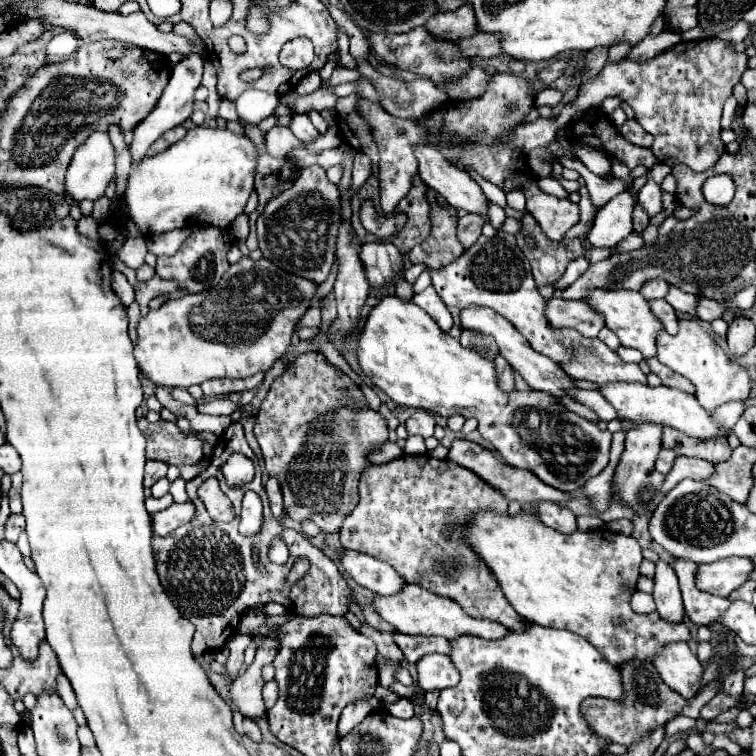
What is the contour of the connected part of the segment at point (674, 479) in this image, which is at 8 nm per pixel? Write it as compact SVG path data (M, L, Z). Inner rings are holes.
M677 456L677 460L673 462L673 468L669 470L669 474L663 480L661 492L669 492L671 488L675 488L681 480L685 478L693 478L693 480L705 480L707 476L713 474L713 464L705 462L701 458L687 458L687 456Z

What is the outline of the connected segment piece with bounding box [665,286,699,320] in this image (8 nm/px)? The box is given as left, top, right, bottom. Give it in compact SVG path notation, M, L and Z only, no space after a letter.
M671 286L671 290L669 290L669 294L665 296L665 300L667 300L677 312L689 314L689 316L693 316L695 320L699 320L699 318L697 318L697 296L689 296L687 292L681 292L679 288Z

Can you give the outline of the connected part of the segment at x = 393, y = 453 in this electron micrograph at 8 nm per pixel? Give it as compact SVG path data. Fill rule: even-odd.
M385 442L381 448L377 448L375 452L369 454L369 460L371 460L371 464L385 464L385 462L399 458L401 454L403 454L403 450L397 442Z

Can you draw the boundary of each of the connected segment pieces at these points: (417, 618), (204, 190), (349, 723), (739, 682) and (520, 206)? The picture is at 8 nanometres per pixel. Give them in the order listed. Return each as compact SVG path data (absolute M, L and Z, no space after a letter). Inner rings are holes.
M405 584L405 588L393 596L373 596L371 606L385 622L395 626L403 634L443 636L443 638L451 640L459 634L471 634L471 636L481 636L481 638L501 638L507 632L505 626L491 622L491 620L473 618L473 616L465 614L465 610L455 600L437 596L417 584Z
M193 128L183 140L169 146L165 152L155 156L145 156L141 162L135 162L129 174L127 190L123 196L125 202L125 220L131 220L139 232L145 236L171 232L177 228L195 224L217 224L229 226L247 204L247 198L253 190L255 180L255 146L247 136L233 134L231 130L221 128Z
M369 696L369 698L361 698L359 702L353 702L353 704L347 704L343 708L343 714L341 714L341 720L339 720L339 736L345 736L349 734L373 708L379 706L379 700L375 696Z
M743 670L731 672L731 674L725 678L721 692L729 692L729 696L737 696L737 698L741 698L741 696L743 696L743 680L745 680Z
M511 190L511 192L507 192L507 204L509 204L511 208L523 212L523 210L525 210L525 196L523 196L523 192L521 192L521 190Z

